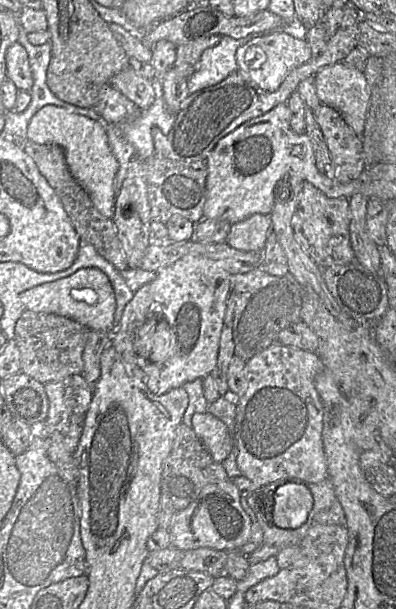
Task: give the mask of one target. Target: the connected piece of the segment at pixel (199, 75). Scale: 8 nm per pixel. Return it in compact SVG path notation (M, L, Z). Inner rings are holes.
M262 31L250 34L241 39L222 36L214 47L206 49L196 65L196 70L187 79L189 94L201 89L216 85L227 78L231 73L237 71L236 61L237 49L249 42L254 37L269 34L271 31Z

